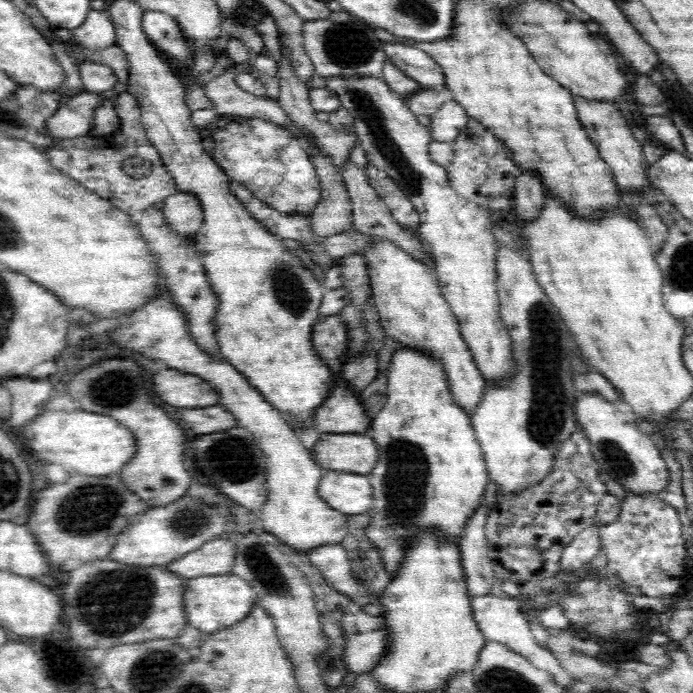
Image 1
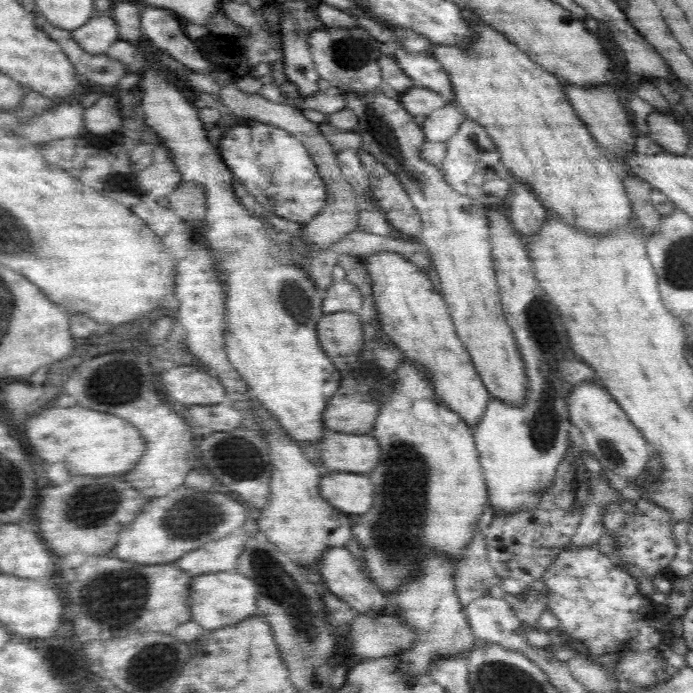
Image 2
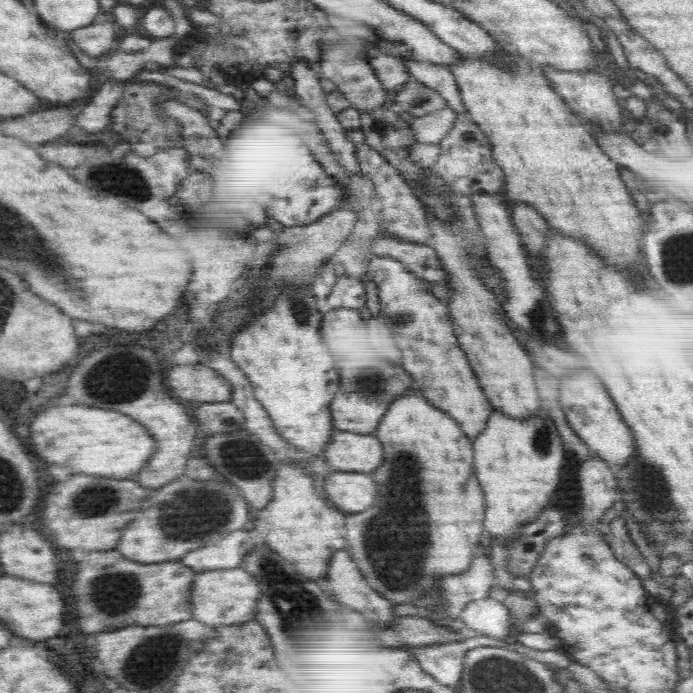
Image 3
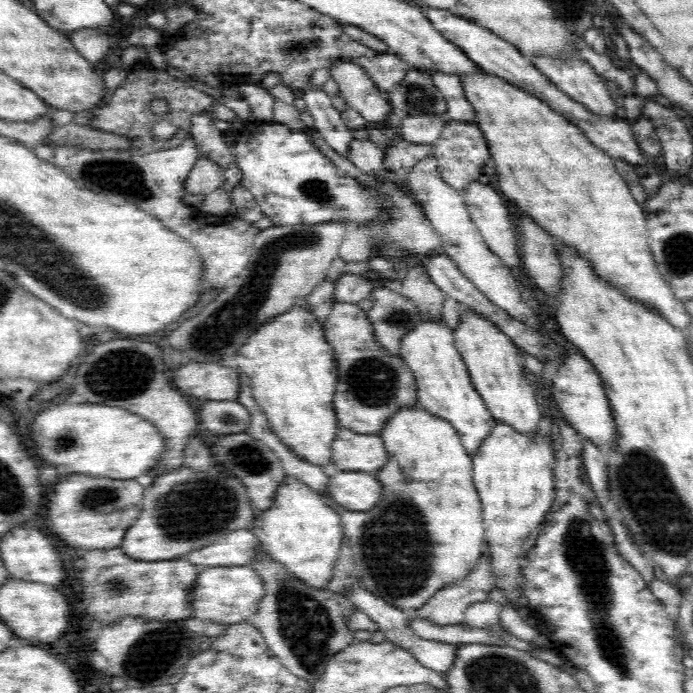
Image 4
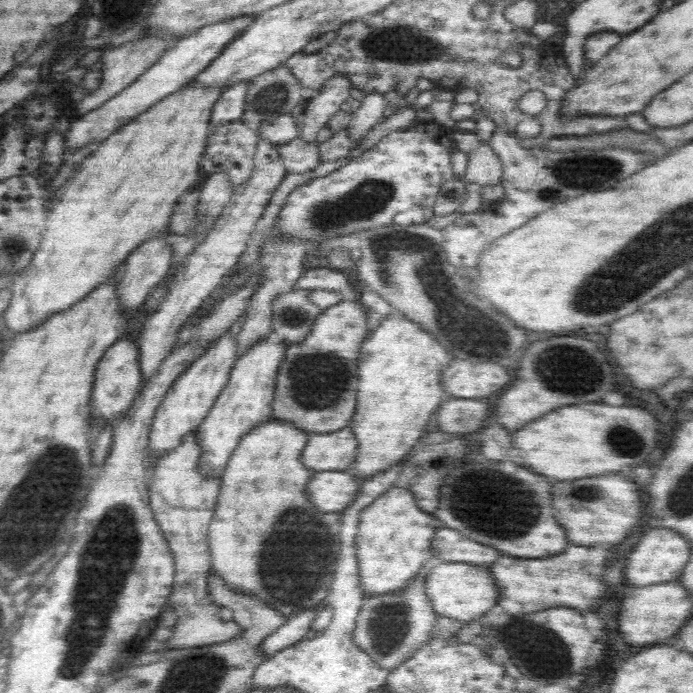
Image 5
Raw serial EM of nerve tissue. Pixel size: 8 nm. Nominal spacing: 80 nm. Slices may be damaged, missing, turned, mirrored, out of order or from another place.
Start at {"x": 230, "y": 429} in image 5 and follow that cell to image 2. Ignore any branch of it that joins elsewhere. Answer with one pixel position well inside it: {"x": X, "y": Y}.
{"x": 411, "y": 311}

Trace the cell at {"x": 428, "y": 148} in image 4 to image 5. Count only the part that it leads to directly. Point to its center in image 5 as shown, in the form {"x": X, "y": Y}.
{"x": 297, "y": 157}

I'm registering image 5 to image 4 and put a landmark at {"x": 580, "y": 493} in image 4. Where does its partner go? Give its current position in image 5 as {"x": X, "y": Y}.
{"x": 112, "y": 493}

